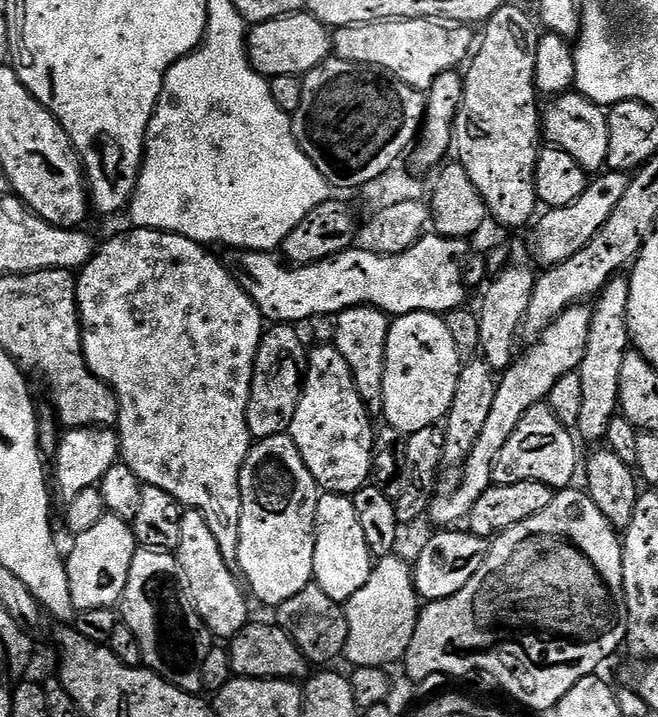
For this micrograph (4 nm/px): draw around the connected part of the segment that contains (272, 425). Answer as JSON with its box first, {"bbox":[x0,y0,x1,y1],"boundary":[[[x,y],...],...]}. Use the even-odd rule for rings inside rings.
{"bbox":[246,324,306,441],"boundary":[[[272,324],[260,340],[258,354],[252,363],[246,410],[246,426],[253,441],[285,435],[294,422],[294,410],[298,410],[306,371],[306,347],[296,331],[290,324]]]}

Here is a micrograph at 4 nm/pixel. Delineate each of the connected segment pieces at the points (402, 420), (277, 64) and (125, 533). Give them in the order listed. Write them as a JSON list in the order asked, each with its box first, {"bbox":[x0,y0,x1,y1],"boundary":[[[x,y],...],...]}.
[{"bbox":[382,312,462,434],"boundary":[[[415,312],[405,316],[397,316],[391,321],[386,342],[386,366],[382,394],[384,395],[384,411],[382,413],[387,427],[405,434],[426,430],[426,426],[440,424],[450,410],[450,402],[454,402],[454,390],[458,386],[458,374],[462,367],[462,357],[458,346],[454,346],[454,337],[446,330],[444,316],[434,312]]]},{"bbox":[246,10,333,77],"boundary":[[[307,10],[291,12],[289,16],[279,16],[261,24],[252,24],[246,32],[248,60],[258,75],[304,77],[314,66],[329,59],[333,51],[329,29]]]},{"bbox":[66,514,138,612],"boundary":[[[106,514],[92,529],[86,530],[86,534],[78,534],[71,542],[72,553],[67,553],[66,563],[73,608],[77,612],[115,609],[124,596],[126,578],[130,578],[130,562],[134,562],[138,550],[131,523]]]}]

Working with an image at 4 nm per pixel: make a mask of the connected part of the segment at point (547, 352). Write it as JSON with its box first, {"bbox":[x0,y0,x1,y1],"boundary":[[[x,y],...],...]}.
{"bbox":[427,306,592,526],"boundary":[[[577,306],[567,308],[561,316],[555,316],[550,322],[550,326],[546,326],[546,330],[541,336],[535,337],[531,341],[532,344],[528,349],[523,349],[522,354],[517,355],[512,362],[511,368],[505,368],[499,377],[496,385],[496,393],[494,394],[494,406],[490,409],[486,423],[482,426],[482,435],[479,436],[478,442],[474,442],[474,450],[470,450],[470,454],[464,459],[462,471],[459,473],[460,481],[456,484],[456,489],[447,496],[444,490],[437,491],[436,497],[432,500],[432,505],[428,507],[427,519],[433,520],[434,523],[440,524],[436,526],[456,526],[459,522],[467,521],[470,510],[474,506],[474,502],[478,502],[478,498],[482,498],[482,494],[486,494],[486,490],[492,483],[492,467],[494,462],[498,462],[498,453],[502,451],[502,446],[506,446],[510,434],[514,434],[514,430],[518,430],[518,422],[522,422],[522,418],[526,415],[526,410],[530,410],[530,406],[535,404],[543,404],[548,399],[550,389],[564,377],[566,374],[577,371],[579,369],[582,358],[586,358],[586,338],[590,338],[590,322],[592,321],[592,308],[588,306]]]}

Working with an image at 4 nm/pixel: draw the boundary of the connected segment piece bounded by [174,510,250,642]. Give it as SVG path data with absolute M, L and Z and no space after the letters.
M185 511L182 518L182 538L178 538L174 555L193 610L202 618L213 637L220 639L221 636L224 639L221 641L231 641L250 622L248 604L244 601L246 592L233 565L222 558L222 550L218 550L218 538L210 534L210 526L206 526L206 518L200 512Z

